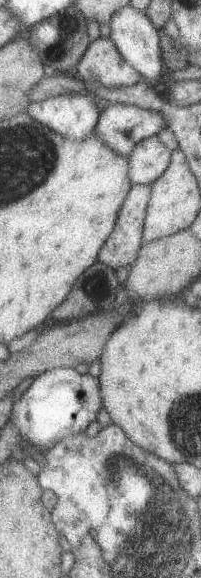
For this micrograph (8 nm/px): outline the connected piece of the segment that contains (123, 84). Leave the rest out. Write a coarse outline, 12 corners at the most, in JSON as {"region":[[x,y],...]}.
{"region":[[112,36],[91,44],[76,73],[110,88],[144,76]]}

